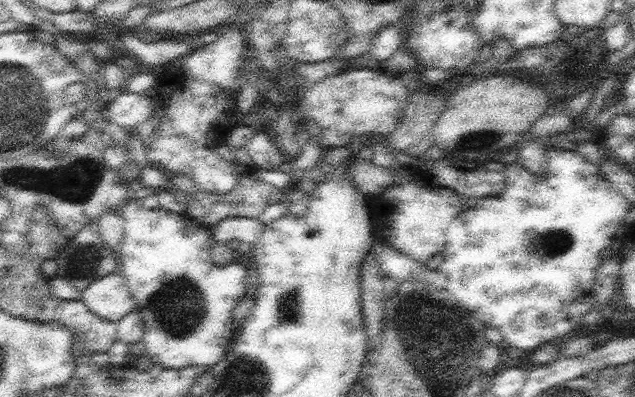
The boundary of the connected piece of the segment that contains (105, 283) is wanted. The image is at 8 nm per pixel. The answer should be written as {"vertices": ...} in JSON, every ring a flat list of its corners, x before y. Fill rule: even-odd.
{"vertices":[[112,272,77,294,86,306,102,318,112,322,122,320,126,314,137,308,136,301,126,284,123,274]]}

